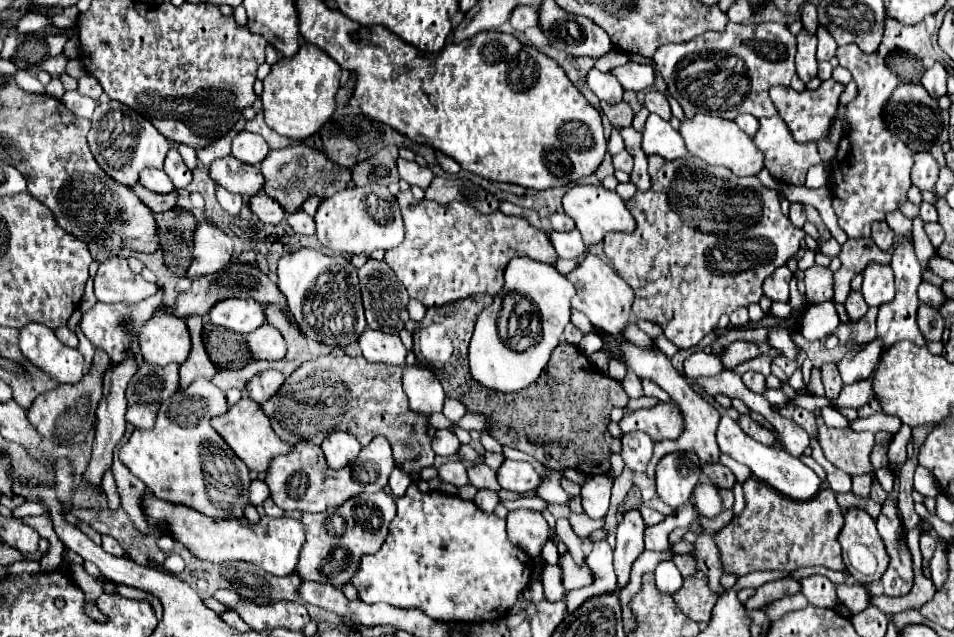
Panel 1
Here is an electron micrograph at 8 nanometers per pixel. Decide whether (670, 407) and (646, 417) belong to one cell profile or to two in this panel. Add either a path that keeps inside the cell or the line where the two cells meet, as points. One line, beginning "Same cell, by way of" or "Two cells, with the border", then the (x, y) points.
Same cell, by way of (658, 417)

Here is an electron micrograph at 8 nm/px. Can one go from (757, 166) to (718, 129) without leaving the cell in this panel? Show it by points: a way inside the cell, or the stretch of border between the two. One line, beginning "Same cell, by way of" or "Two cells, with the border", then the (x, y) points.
Same cell, by way of (733, 154)

